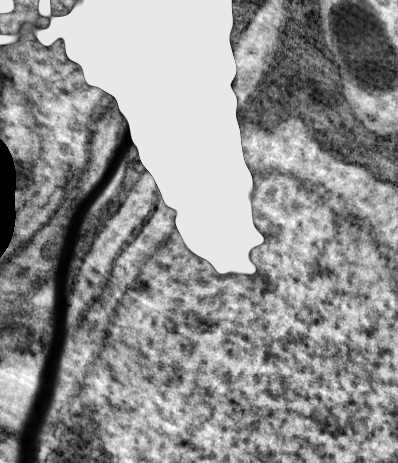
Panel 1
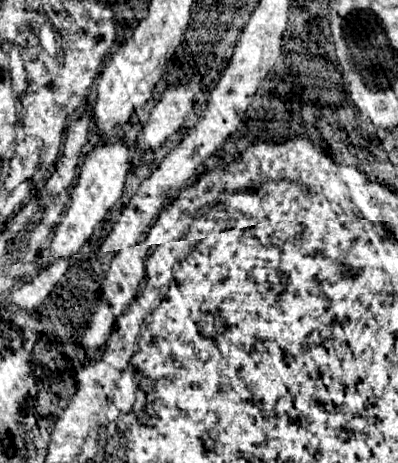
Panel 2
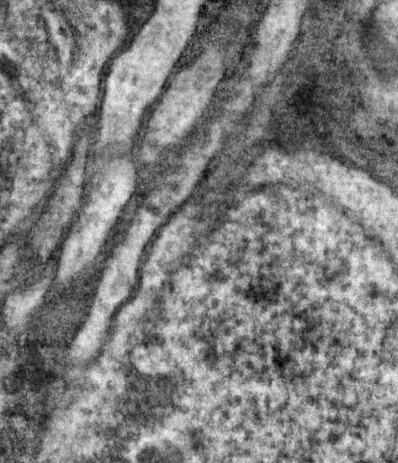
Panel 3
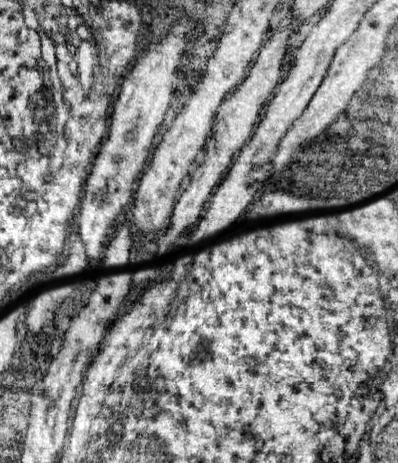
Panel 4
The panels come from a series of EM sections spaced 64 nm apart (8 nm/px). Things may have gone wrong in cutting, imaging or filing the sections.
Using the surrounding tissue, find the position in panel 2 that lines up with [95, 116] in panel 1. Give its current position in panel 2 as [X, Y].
[71, 109]

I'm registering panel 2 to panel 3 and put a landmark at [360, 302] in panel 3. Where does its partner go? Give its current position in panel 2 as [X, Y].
[376, 301]

